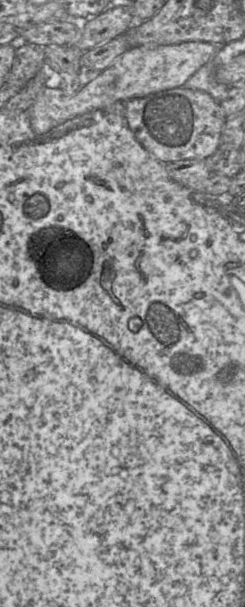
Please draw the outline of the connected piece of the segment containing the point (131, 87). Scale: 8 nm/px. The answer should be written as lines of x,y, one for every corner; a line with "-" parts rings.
183,42
175,45
143,45
131,47
121,55
108,69
98,74
79,92
68,95
61,89
43,88
29,110
29,118
33,128
39,133
48,133
54,128
74,118
92,112
104,110
116,101
126,102
153,93
182,87
205,64
210,62
218,52
220,45
207,42

